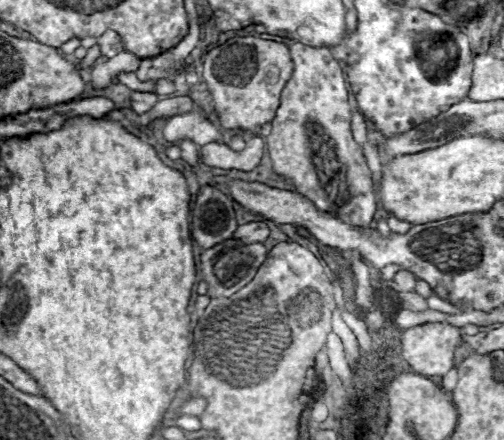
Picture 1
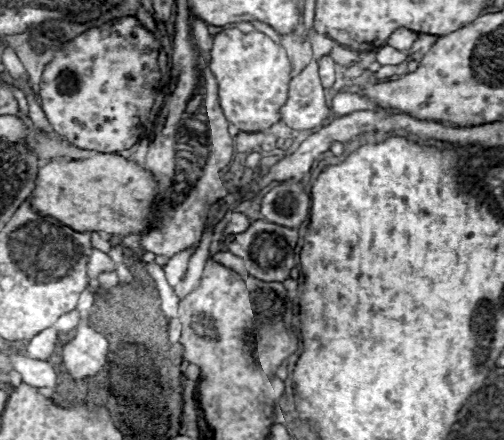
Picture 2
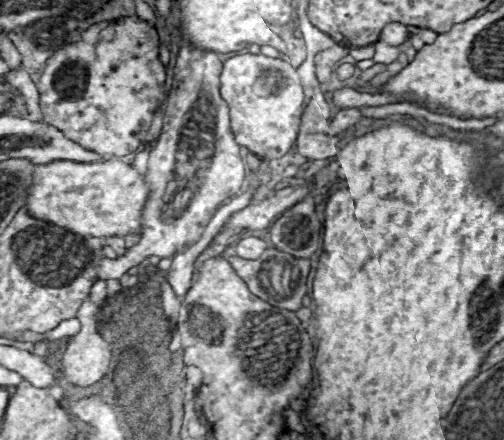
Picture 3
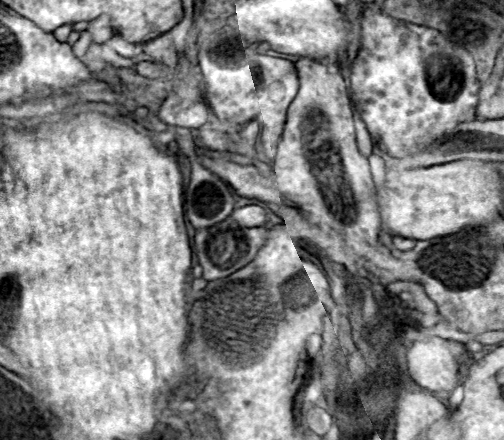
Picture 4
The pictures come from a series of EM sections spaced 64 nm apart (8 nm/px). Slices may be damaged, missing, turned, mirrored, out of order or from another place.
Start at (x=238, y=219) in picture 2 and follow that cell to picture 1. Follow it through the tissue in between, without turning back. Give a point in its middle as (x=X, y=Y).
(x=256, y=233)

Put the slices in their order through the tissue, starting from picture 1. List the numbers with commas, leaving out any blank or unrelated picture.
1, 4, 3, 2

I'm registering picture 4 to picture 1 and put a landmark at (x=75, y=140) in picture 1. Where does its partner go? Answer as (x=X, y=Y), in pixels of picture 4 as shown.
(x=69, y=123)

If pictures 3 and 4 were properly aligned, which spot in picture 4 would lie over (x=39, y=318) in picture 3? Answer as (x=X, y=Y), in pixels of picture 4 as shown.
(x=477, y=320)

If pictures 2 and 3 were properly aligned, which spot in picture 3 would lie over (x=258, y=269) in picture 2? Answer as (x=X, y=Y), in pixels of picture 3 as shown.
(x=269, y=296)

